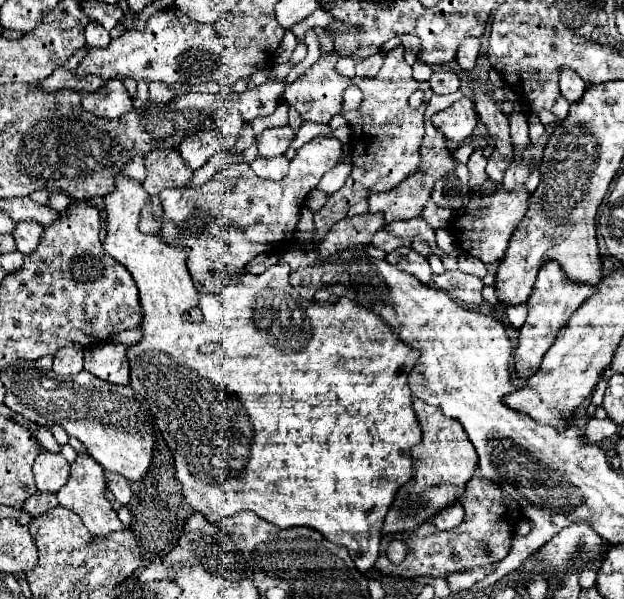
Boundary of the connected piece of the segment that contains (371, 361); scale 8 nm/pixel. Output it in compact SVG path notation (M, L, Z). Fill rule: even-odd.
M118 175L116 181L116 191L104 197L106 203L106 219L110 221L110 229L104 241L104 249L108 251L110 257L114 257L118 263L122 263L134 277L138 291L140 291L140 307L142 307L142 339L132 345L126 351L128 365L130 365L130 387L134 393L142 395L146 393L146 401L150 401L150 413L154 415L162 437L166 439L168 449L172 449L172 457L176 461L176 477L182 483L182 493L188 501L188 505L202 513L210 523L218 523L230 515L236 515L240 511L254 511L260 519L278 525L278 529L288 529L288 527L310 527L320 531L328 541L340 543L348 549L350 557L354 559L354 565L358 567L360 573L366 573L372 569L376 557L378 557L378 547L380 547L380 537L382 537L382 523L384 517L394 501L396 491L410 479L412 475L412 455L410 449L422 441L420 437L420 425L416 419L416 413L412 409L412 393L406 383L408 373L412 371L416 359L420 357L418 349L412 349L408 343L404 343L398 333L392 333L390 325L376 313L366 311L366 308L343 297L336 303L320 303L318 301L306 301L298 295L298 291L288 283L288 273L290 265L278 255L278 263L268 267L262 275L242 275L234 277L234 281L228 281L224 291L220 295L212 293L200 293L194 289L194 283L190 279L188 267L186 267L186 255L180 249L174 249L166 245L158 235L144 235L138 231L138 221L140 221L140 211L148 203L148 193L144 187L136 181L126 179L124 175ZM260 317L270 317L268 329L258 329L256 323ZM190 367L192 369L192 379L196 393L190 393Z

